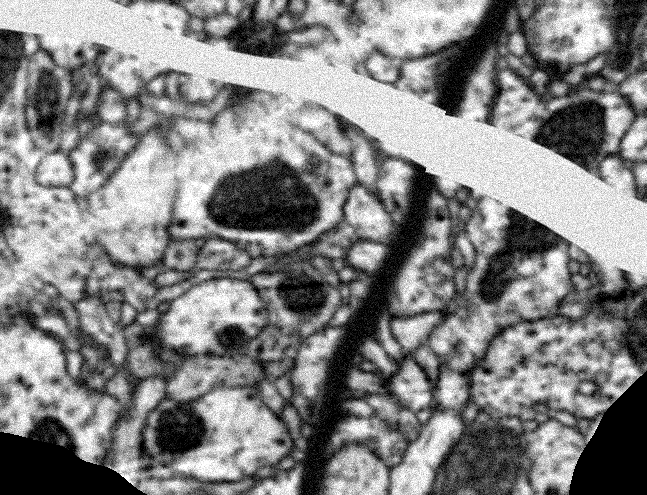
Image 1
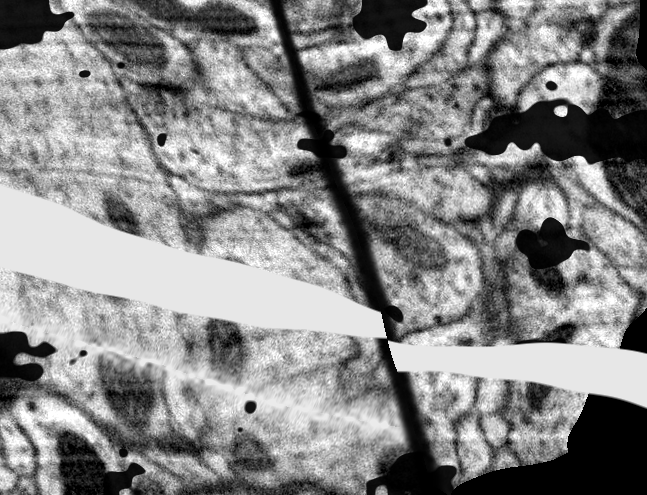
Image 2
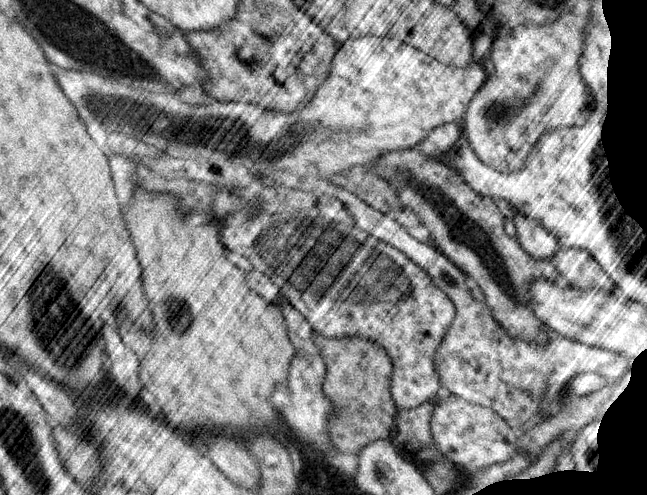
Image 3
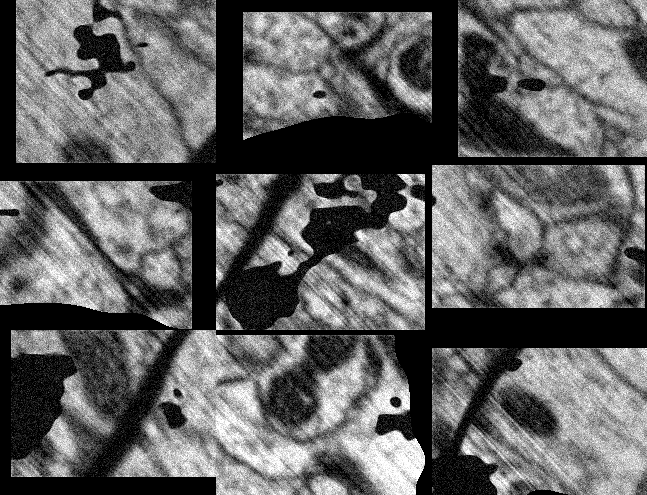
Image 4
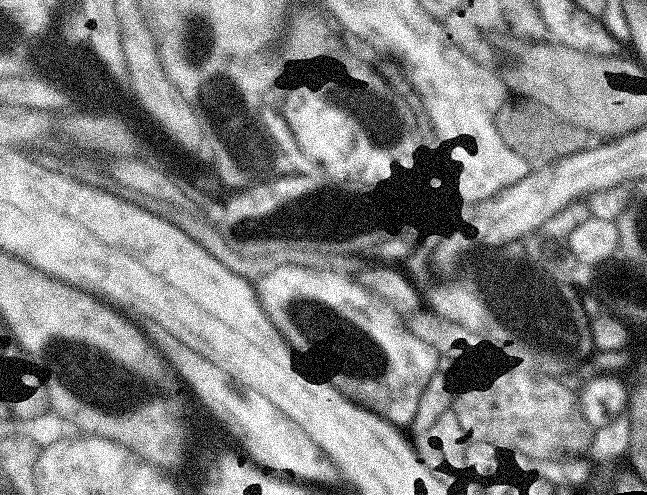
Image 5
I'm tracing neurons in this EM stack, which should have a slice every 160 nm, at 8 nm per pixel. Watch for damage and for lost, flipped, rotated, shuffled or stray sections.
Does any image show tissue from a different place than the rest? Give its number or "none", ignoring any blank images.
1

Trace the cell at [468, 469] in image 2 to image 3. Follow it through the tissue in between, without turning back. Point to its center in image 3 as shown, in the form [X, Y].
[471, 436]

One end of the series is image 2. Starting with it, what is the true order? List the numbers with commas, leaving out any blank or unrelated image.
2, 3, 4, 5

